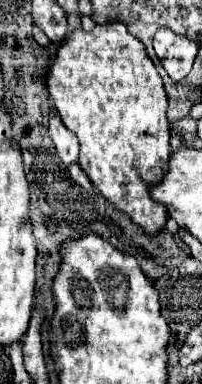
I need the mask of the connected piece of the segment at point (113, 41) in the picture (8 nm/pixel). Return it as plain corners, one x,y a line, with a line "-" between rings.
118,21
98,25
92,33
76,29
58,45
56,61
48,73
48,89
62,123
76,133
80,141
78,165
90,177
96,191
118,211
128,215
132,223
142,227
148,237
158,237
168,221
168,209
154,201
150,191
162,183
162,177
168,171
168,161
172,155
168,143
170,125
166,119
168,101
162,79
152,59
146,55
142,41
130,35
128,29

